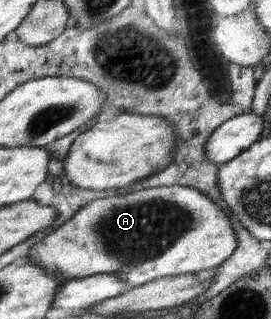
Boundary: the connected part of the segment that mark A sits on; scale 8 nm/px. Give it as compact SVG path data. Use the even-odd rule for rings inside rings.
M164 186L91 201L29 249L26 260L40 264L51 274L60 274L66 280L116 274L127 283L128 288L135 288L166 276L214 269L226 261L236 247L238 243L230 217L210 196L193 187Z

